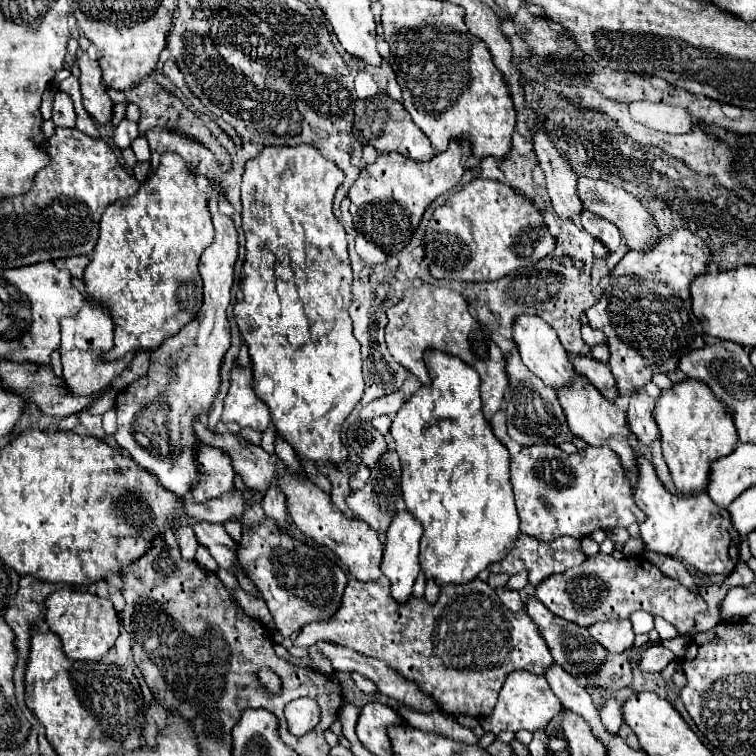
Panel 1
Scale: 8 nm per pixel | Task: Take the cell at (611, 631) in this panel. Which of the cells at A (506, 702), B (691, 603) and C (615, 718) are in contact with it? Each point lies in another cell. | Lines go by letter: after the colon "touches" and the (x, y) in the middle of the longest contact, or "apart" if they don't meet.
A: apart
B: touches (607, 620)
C: apart

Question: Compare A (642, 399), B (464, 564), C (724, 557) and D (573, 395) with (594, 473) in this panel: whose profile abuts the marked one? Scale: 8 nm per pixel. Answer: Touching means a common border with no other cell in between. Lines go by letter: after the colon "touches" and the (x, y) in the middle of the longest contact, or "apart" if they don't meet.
A: apart
B: touches (514, 496)
C: touches (637, 505)
D: touches (617, 457)

